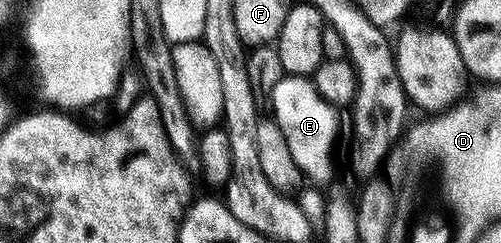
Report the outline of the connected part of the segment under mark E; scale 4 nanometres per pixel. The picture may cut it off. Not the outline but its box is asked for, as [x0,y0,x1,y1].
[271,76,338,182]

